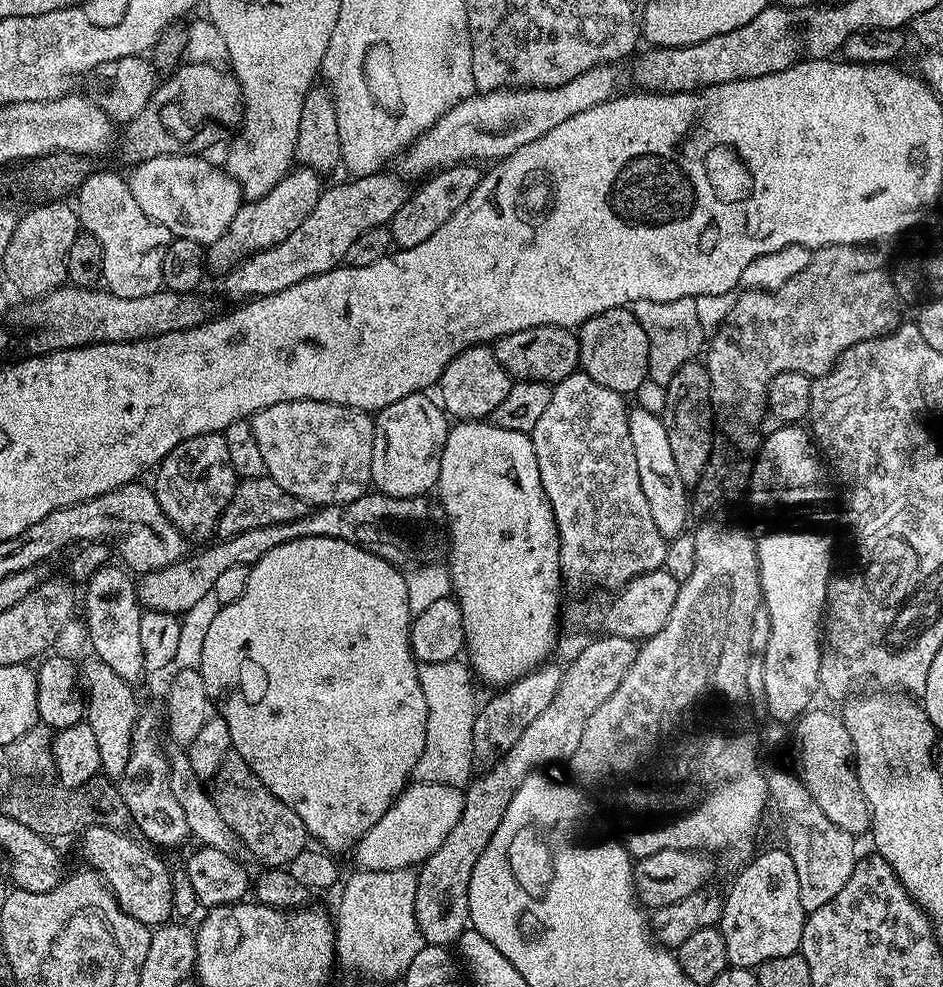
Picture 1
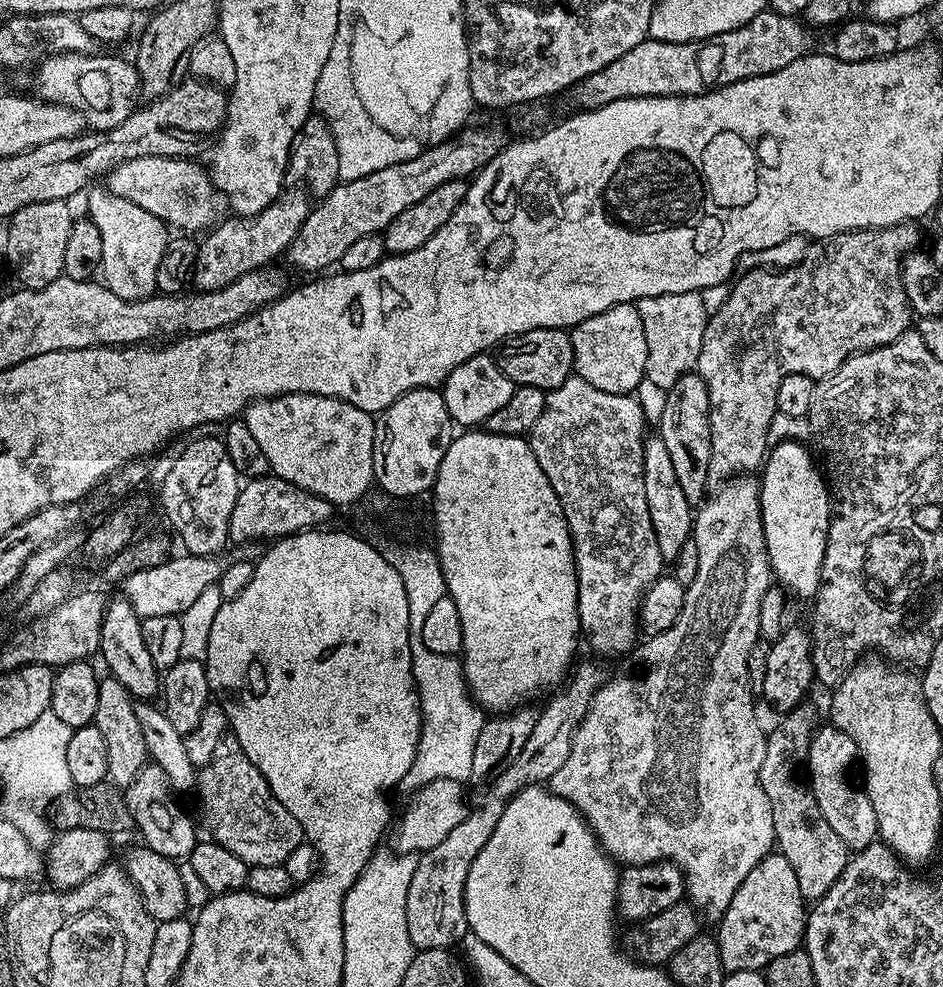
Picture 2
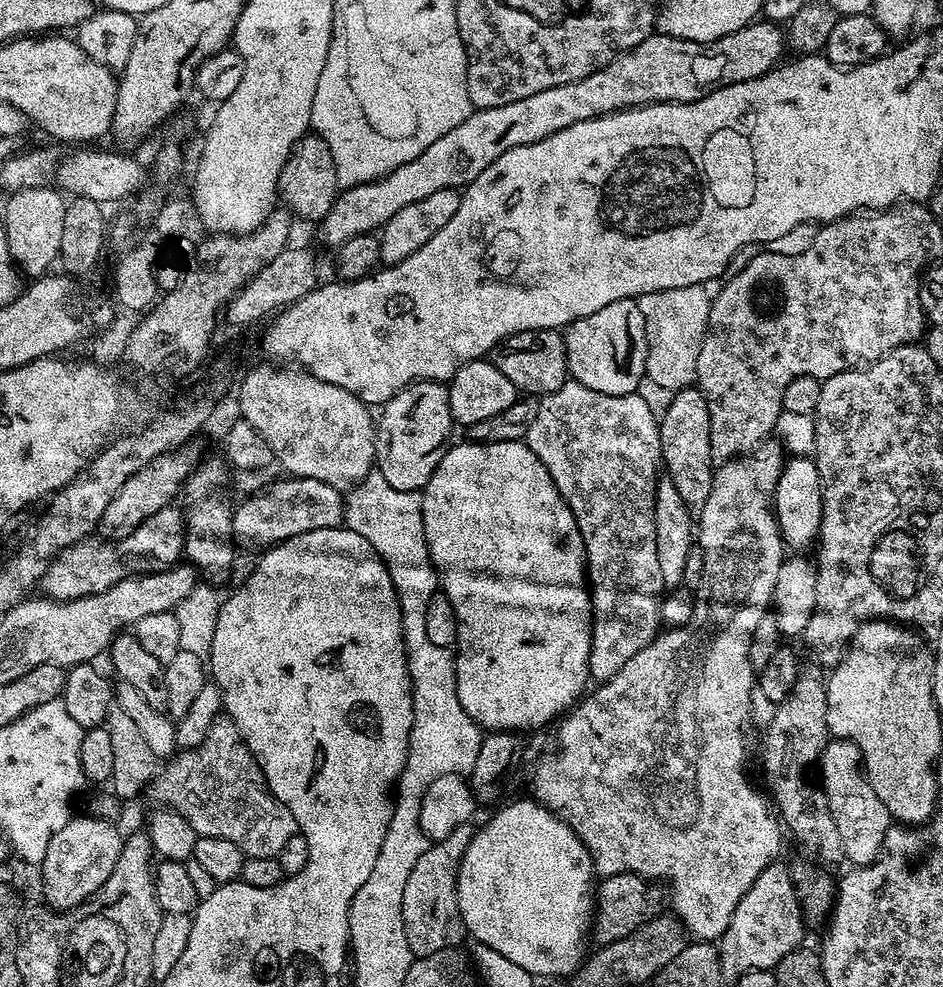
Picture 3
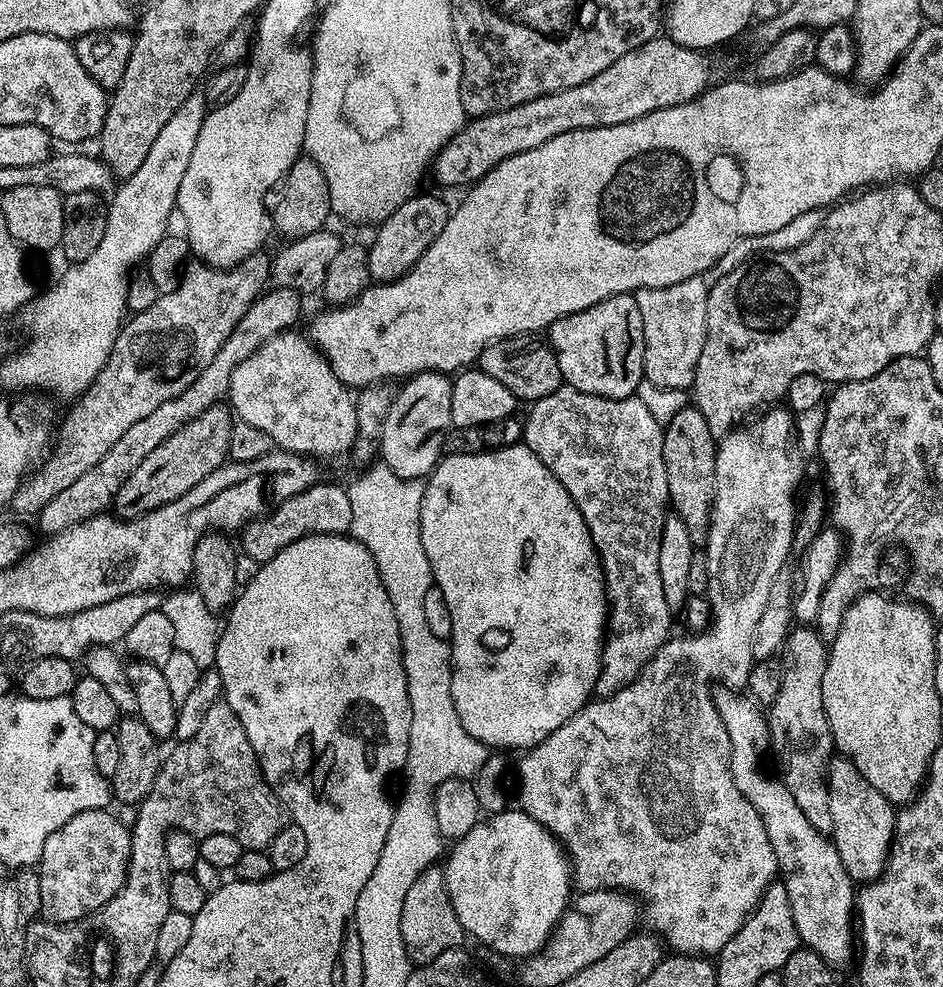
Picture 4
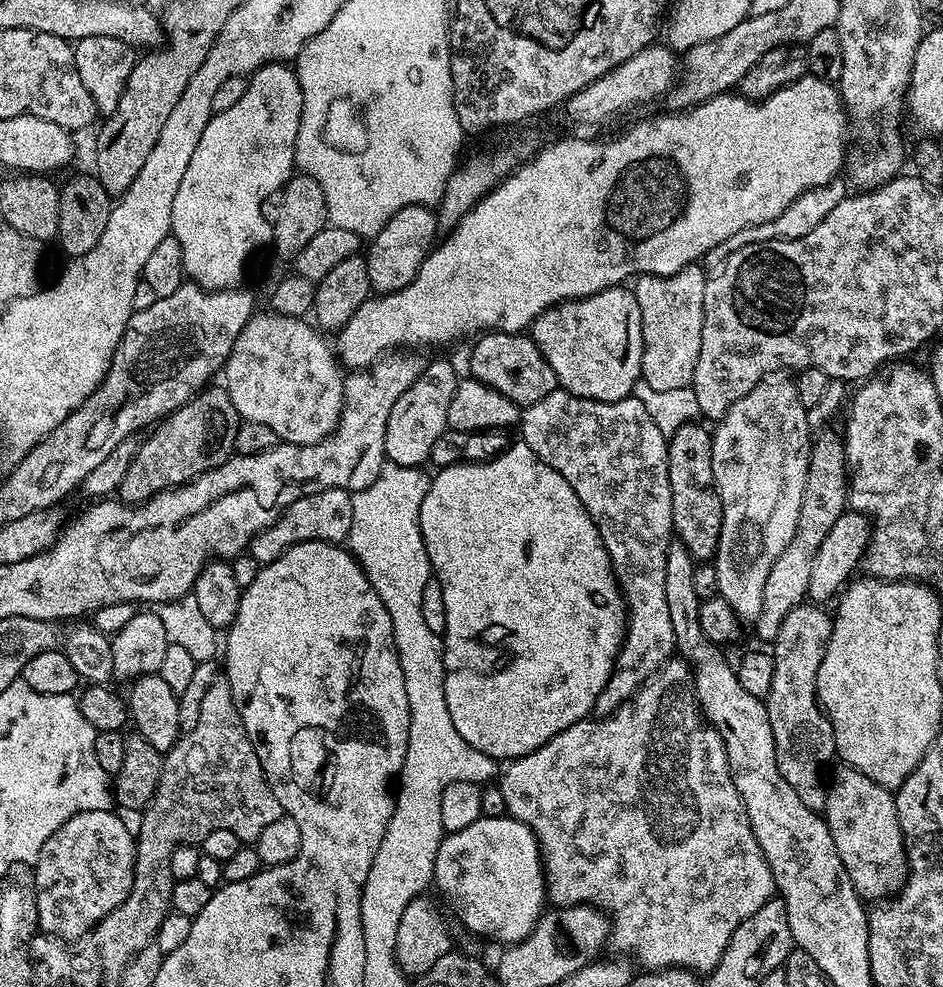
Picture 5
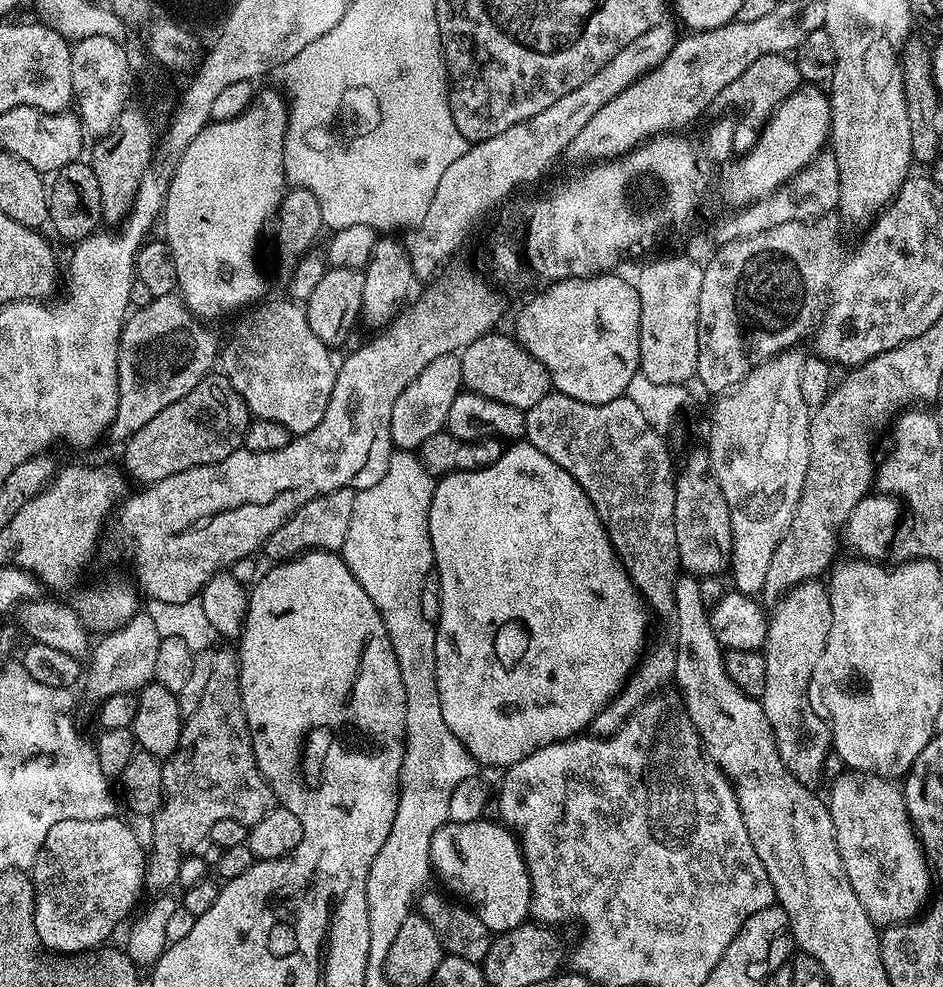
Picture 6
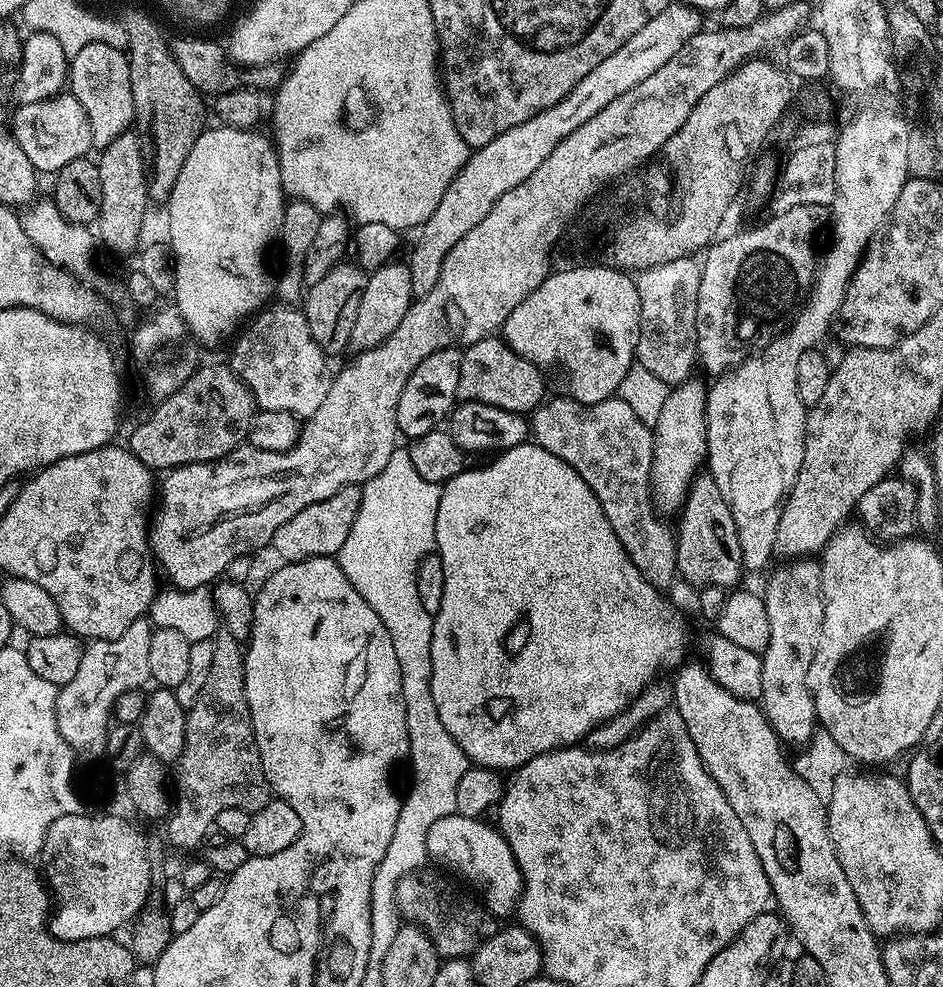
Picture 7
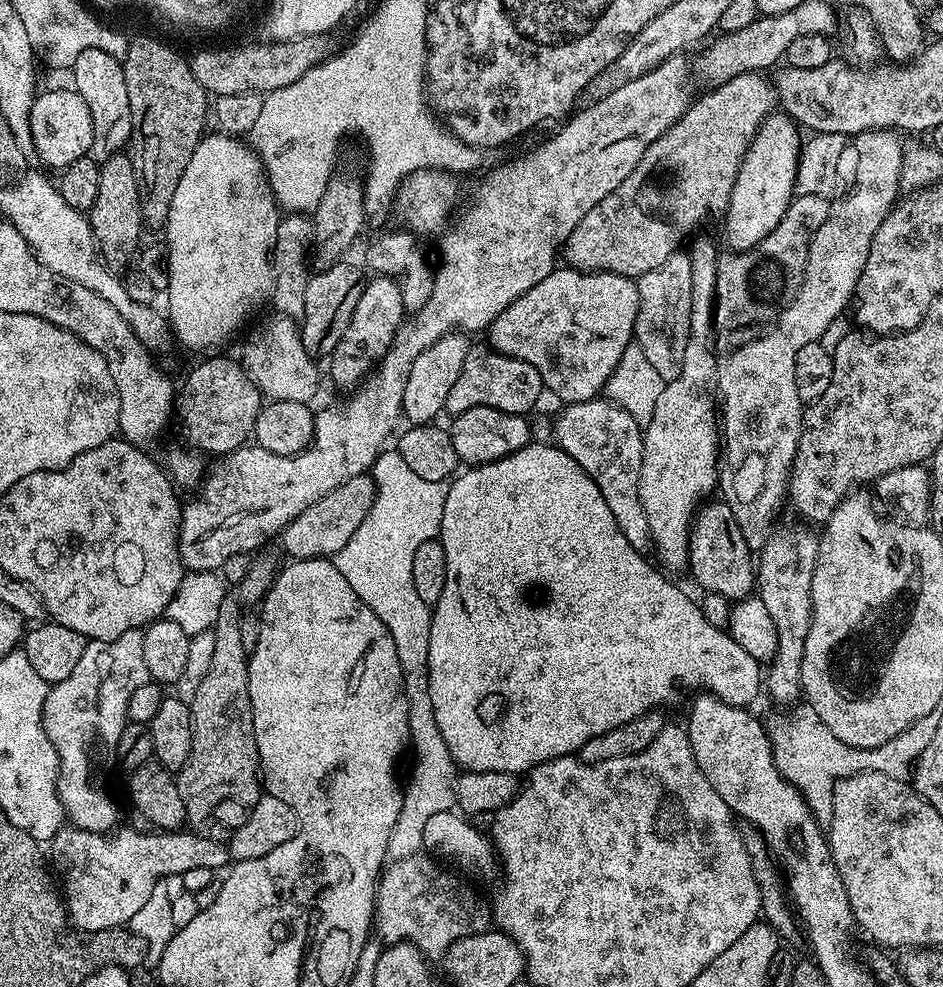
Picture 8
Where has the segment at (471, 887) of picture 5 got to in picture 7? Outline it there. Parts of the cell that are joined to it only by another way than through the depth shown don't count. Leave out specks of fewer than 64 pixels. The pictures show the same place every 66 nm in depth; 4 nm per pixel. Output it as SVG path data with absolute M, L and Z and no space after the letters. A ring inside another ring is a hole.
M459 814L438 818L426 834L426 846L433 861L437 860L442 867L449 868L444 870L453 877L461 876L473 893L484 892L484 907L493 916L503 918L511 912L513 915L517 907L522 887L520 867L499 827L495 823L487 824L486 821L484 818Z

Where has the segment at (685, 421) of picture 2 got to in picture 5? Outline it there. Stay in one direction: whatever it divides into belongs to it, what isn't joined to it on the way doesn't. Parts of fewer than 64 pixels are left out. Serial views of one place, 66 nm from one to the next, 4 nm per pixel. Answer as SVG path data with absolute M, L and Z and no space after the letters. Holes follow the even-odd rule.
M700 422L686 424L668 437L672 531L675 539L690 550L693 560L697 562L708 562L715 557L724 513L711 470L712 434L703 426Z

